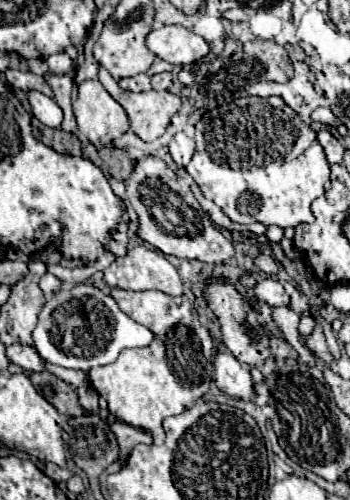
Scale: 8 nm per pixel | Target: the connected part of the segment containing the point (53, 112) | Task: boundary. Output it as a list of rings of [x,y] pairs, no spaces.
[[[32,90],[32,92],[28,92],[28,102],[30,102],[34,118],[38,118],[44,126],[58,128],[62,124],[62,110],[52,98],[44,96],[42,92]]]

